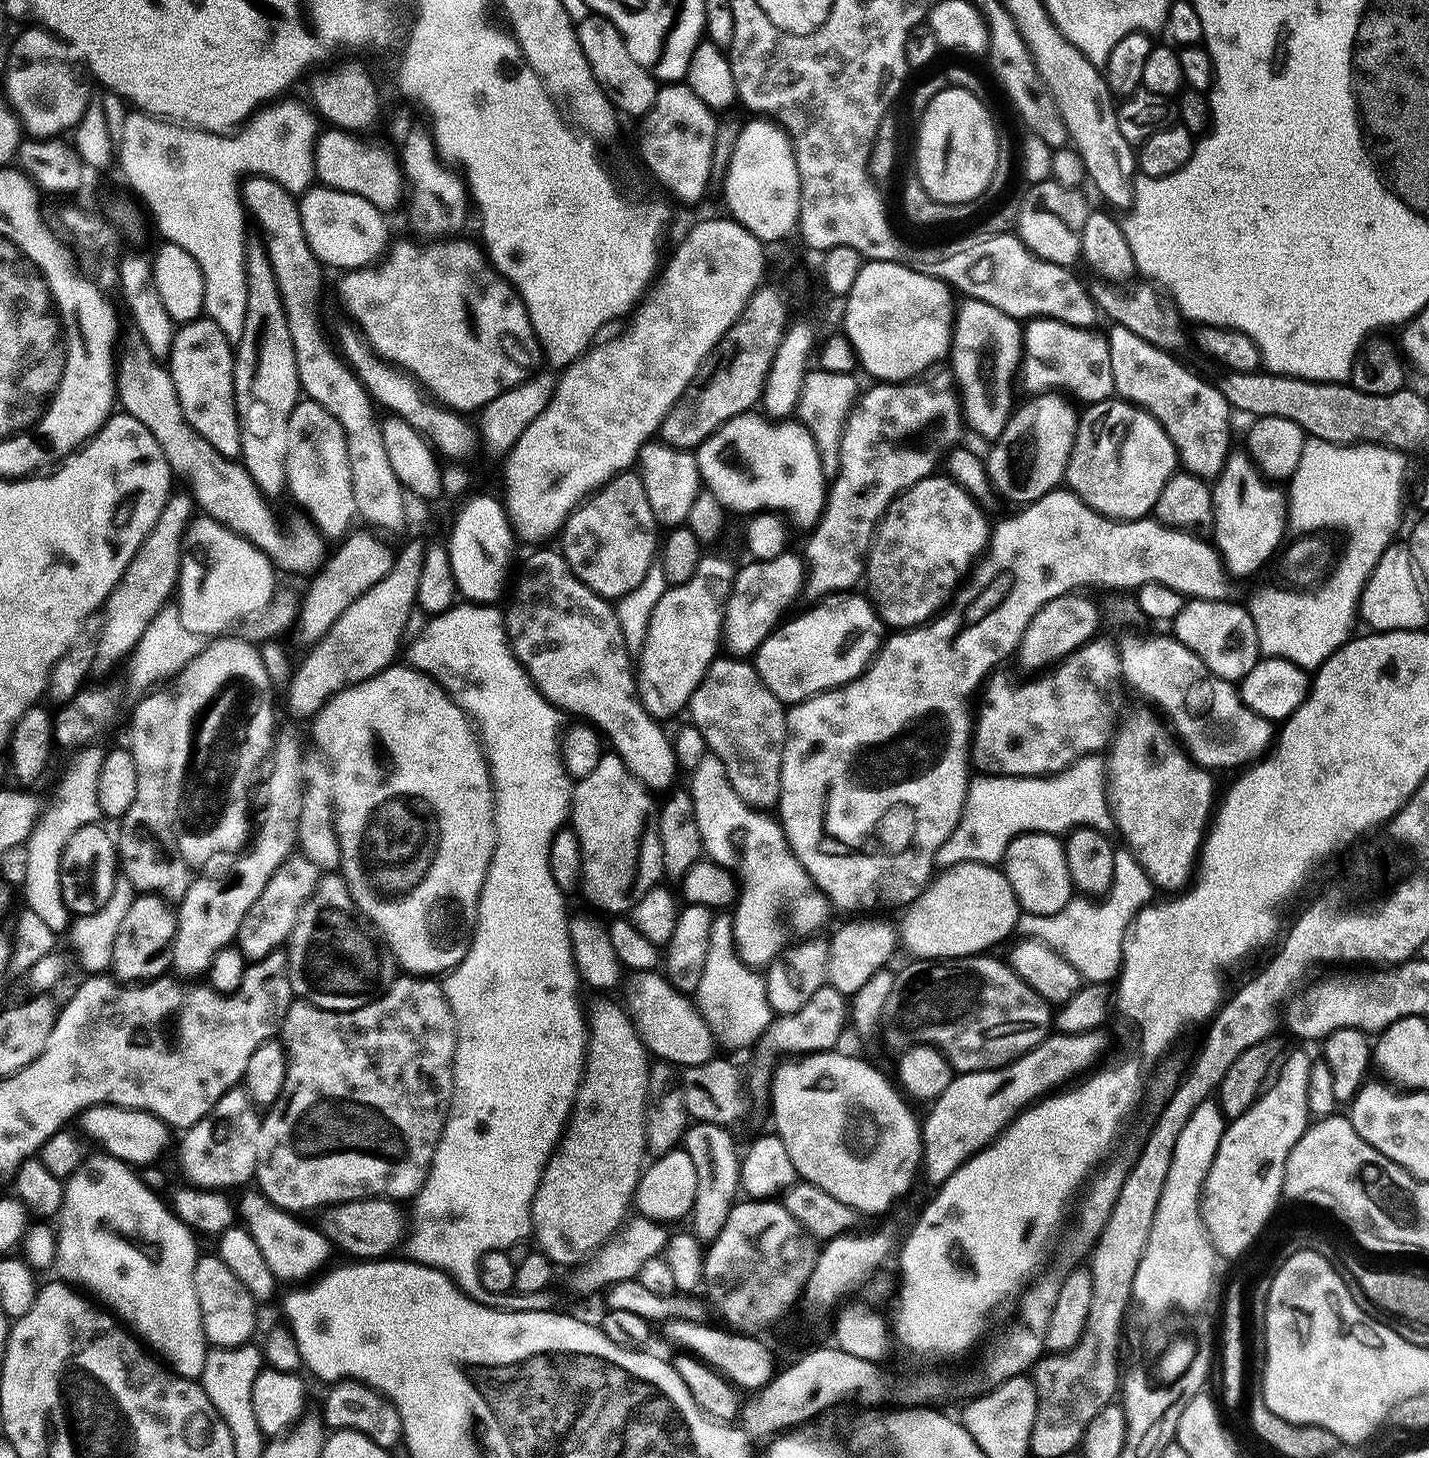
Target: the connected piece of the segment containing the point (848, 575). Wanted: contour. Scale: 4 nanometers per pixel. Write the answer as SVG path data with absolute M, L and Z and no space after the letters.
M945 370L945 372L939 372L940 371L937 371L935 374L929 375L927 378L921 378L915 382L905 382L902 384L877 383L875 386L872 386L876 388L870 389L869 392L867 389L867 391L859 397L856 407L852 409L850 418L844 427L842 450L840 451L840 472L831 481L828 490L828 503L824 505L824 515L821 516L819 524L816 525L814 531L809 535L813 536L808 540L808 556L806 555L808 569L806 572L806 583L802 592L805 597L809 596L809 598L812 599L812 602L827 600L829 596L851 593L853 590L859 589L856 588L859 584L861 587L867 570L868 555L871 554L872 544L875 542L876 538L876 532L879 530L880 524L883 522L884 515L887 513L888 508L895 502L897 496L903 495L904 492L908 492L912 487L918 486L918 484L924 479L932 476L933 473L939 469L936 468L939 464L941 467L942 456L940 460L940 452L948 454L961 447L960 439L963 438L964 432L966 433L966 421L964 419L964 406L958 391L956 378L951 371Z

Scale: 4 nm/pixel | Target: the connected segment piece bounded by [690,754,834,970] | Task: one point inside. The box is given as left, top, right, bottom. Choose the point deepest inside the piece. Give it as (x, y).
(778, 903)

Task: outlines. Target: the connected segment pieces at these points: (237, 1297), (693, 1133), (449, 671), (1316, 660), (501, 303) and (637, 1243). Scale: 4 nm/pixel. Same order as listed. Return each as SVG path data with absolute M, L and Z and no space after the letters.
M201 1255L197 1259L194 1290L198 1290L198 1306L202 1310L204 1333L208 1336L209 1345L217 1349L241 1348L253 1339L258 1302L252 1296L252 1291L238 1282L238 1274L234 1274L234 1270L230 1270L230 1266L226 1266L219 1255Z
M695 1123L689 1127L684 1139L684 1150L693 1159L698 1177L698 1198L695 1199L695 1210L690 1217L690 1224L693 1224L693 1235L706 1246L717 1240L740 1196L742 1160L732 1135L734 1134L726 1128Z
M460 602L453 605L453 608L444 612L442 615L433 617L430 620L430 624L425 628L424 632L419 636L418 640L411 646L408 652L407 663L411 667L415 668L417 672L424 673L425 676L431 676L461 708L464 709L465 713L474 721L475 727L478 729L479 735L482 737L482 743L484 745L484 751L488 757L488 767L492 773L492 791L494 793L494 799L496 802L496 849L494 850L494 858L490 862L490 870L488 871L488 877L484 883L484 889L480 895L480 917L476 920L476 935L472 937L472 948L468 951L468 956L457 968L452 969L451 972L447 973L446 979L443 981L444 993L446 998L450 1002L452 1007L452 1013L456 1019L456 1089L452 1091L452 1110L448 1113L448 1121L444 1127L444 1133L440 1139L440 1145L438 1150L434 1154L432 1159L432 1169L428 1175L427 1182L424 1183L424 1189L414 1197L414 1203L410 1208L410 1231L406 1236L406 1249L408 1248L407 1259L413 1264L424 1264L428 1268L437 1268L440 1272L446 1272L452 1277L452 1281L456 1284L456 1287L464 1293L465 1296L471 1296L472 1299L477 1300L480 1304L485 1304L487 1308L493 1308L499 1312L514 1312L517 1310L524 1310L529 1307L529 1297L524 1294L505 1294L499 1296L494 1294L490 1290L486 1290L486 1286L482 1286L482 1274L480 1273L480 1263L486 1258L486 1254L491 1252L507 1252L508 1249L514 1247L516 1244L527 1241L529 1237L533 1235L532 1230L532 1203L536 1197L536 1191L540 1185L540 1179L544 1177L544 1167L547 1166L549 1160L552 1158L552 1153L556 1151L567 1127L569 1119L572 1115L572 1110L576 1106L576 1096L580 1092L580 1084L584 1081L584 1070L588 1063L588 1042L590 1039L590 1033L588 1030L588 1021L586 1019L586 1008L585 1005L580 1005L580 988L582 989L582 981L579 973L577 972L575 958L572 956L571 946L571 934L569 932L569 921L570 912L567 912L568 904L566 901L565 893L560 891L560 888L554 882L554 874L550 870L550 846L556 835L569 823L572 814L572 794L574 791L574 781L569 776L568 772L564 769L563 758L561 756L561 741L562 741L562 729L560 730L560 719L562 719L562 713L559 708L555 708L552 703L536 689L536 685L533 684L531 678L528 677L528 672L518 662L518 658L515 653L512 652L512 645L510 644L510 638L508 636L508 629L506 627L505 613L500 610L499 607L491 605L474 605L469 602Z
M1309 439L1306 450L1302 454L1302 462L1286 488L1286 495L1288 497L1288 522L1291 531L1296 531L1296 534L1345 532L1345 534L1348 535L1348 545L1345 546L1344 552L1342 548L1342 555L1339 557L1338 563L1333 567L1328 579L1325 580L1323 584L1311 590L1287 590L1288 592L1271 592L1270 589L1264 588L1253 598L1252 604L1250 603L1250 611L1254 618L1254 626L1258 626L1258 642L1260 643L1260 650L1265 659L1292 661L1295 665L1298 665L1307 672L1314 672L1324 665L1335 652L1343 648L1349 640L1353 639L1354 632L1352 632L1352 627L1355 626L1356 620L1358 624L1358 613L1360 611L1362 594L1366 590L1366 586L1370 582L1370 578L1374 574L1378 562L1382 562L1382 554L1386 554L1386 550L1397 543L1396 535L1400 532L1400 519L1404 516L1404 483L1408 480L1408 460L1409 457L1405 455L1405 453L1397 452L1395 448L1385 448L1383 444L1358 444L1349 446L1346 444L1327 444L1321 440Z
M444 238L439 242L428 242L423 248L415 239L400 240L389 247L382 263L379 266L370 268L359 268L356 272L350 272L341 275L340 280L340 304L348 311L347 319L351 321L355 327L359 328L360 335L367 340L368 345L372 347L372 351L376 353L380 359L391 364L393 368L407 372L419 382L420 387L428 393L431 399L437 404L452 409L453 412L461 414L472 414L468 412L479 413L488 404L494 402L500 395L506 394L508 391L515 390L516 387L522 386L533 375L542 368L540 356L542 356L541 343L536 336L534 326L530 322L530 314L524 305L524 299L519 296L515 288L507 283L503 276L492 266L491 260L488 259L483 247L479 243L471 244L468 240L456 240L460 238Z
M637 1215L629 1219L624 1227L595 1256L589 1259L587 1264L579 1265L575 1269L576 1277L572 1280L573 1290L580 1296L592 1296L595 1292L602 1291L603 1293L605 1290L615 1288L617 1284L639 1278L642 1270L650 1262L663 1257L669 1235L669 1229L665 1225L647 1220L645 1216Z

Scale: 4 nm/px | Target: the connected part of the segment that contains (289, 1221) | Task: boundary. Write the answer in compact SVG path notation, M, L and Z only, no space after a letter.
M259 1192L245 1196L240 1212L246 1222L246 1230L257 1242L266 1264L279 1283L290 1282L292 1286L296 1286L311 1281L329 1267L328 1259L334 1255L334 1249L330 1241L321 1234L319 1227L307 1228L306 1225L299 1224L296 1221L299 1219L274 1207Z

